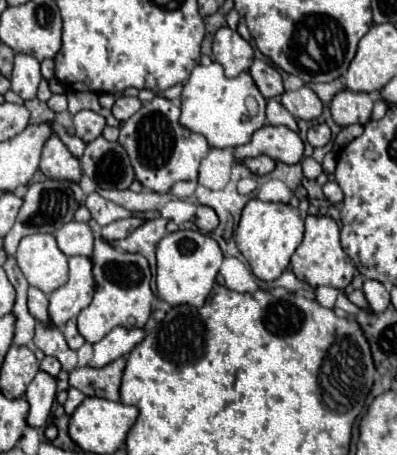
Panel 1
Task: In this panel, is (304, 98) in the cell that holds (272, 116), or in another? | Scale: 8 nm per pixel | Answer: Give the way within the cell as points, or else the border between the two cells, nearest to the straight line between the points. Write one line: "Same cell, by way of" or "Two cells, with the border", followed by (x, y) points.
Two cells, with the border (278, 98), (278, 100), (280, 100), (281, 103), (284, 105), (284, 108), (288, 110), (288, 112), (292, 114), (292, 116), (295, 116), (297, 119)

